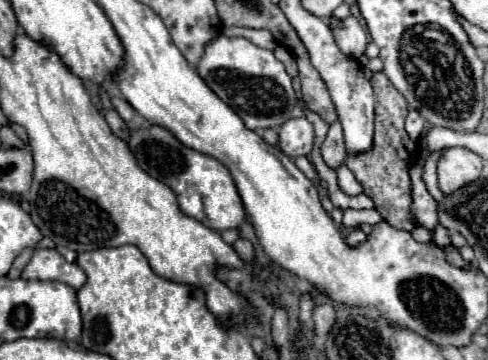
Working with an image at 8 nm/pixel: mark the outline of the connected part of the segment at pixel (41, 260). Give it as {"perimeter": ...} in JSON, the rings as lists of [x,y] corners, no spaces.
{"perimeter":[[[34,248],[32,260],[22,272],[24,280],[58,280],[74,290],[80,290],[86,282],[84,270],[76,262],[66,262],[56,250]]]}

